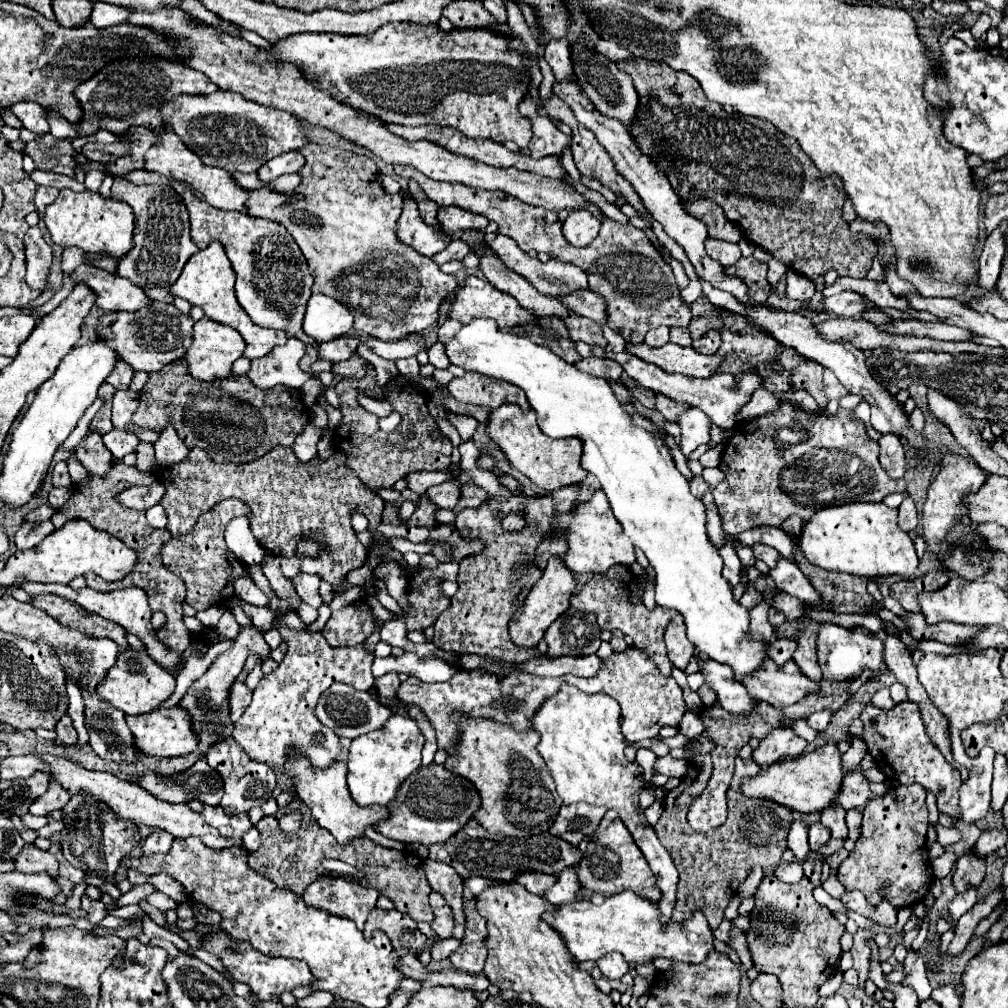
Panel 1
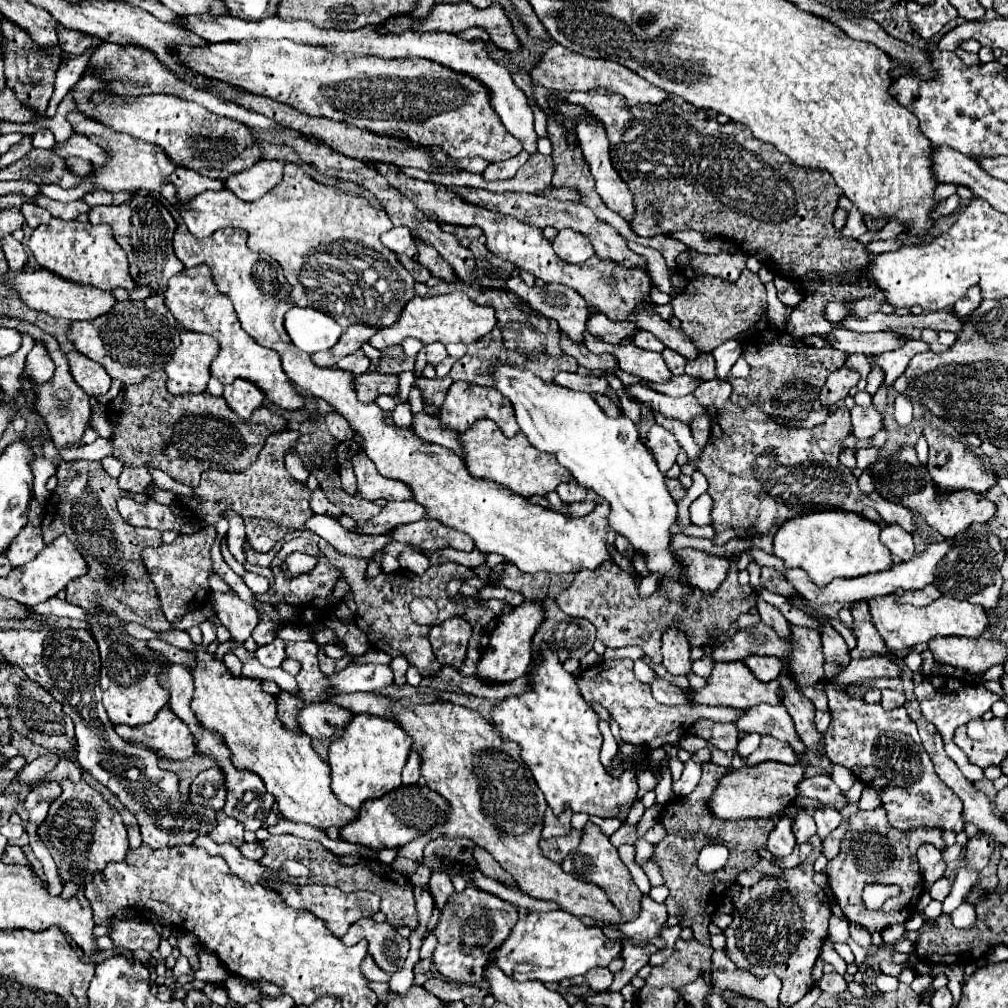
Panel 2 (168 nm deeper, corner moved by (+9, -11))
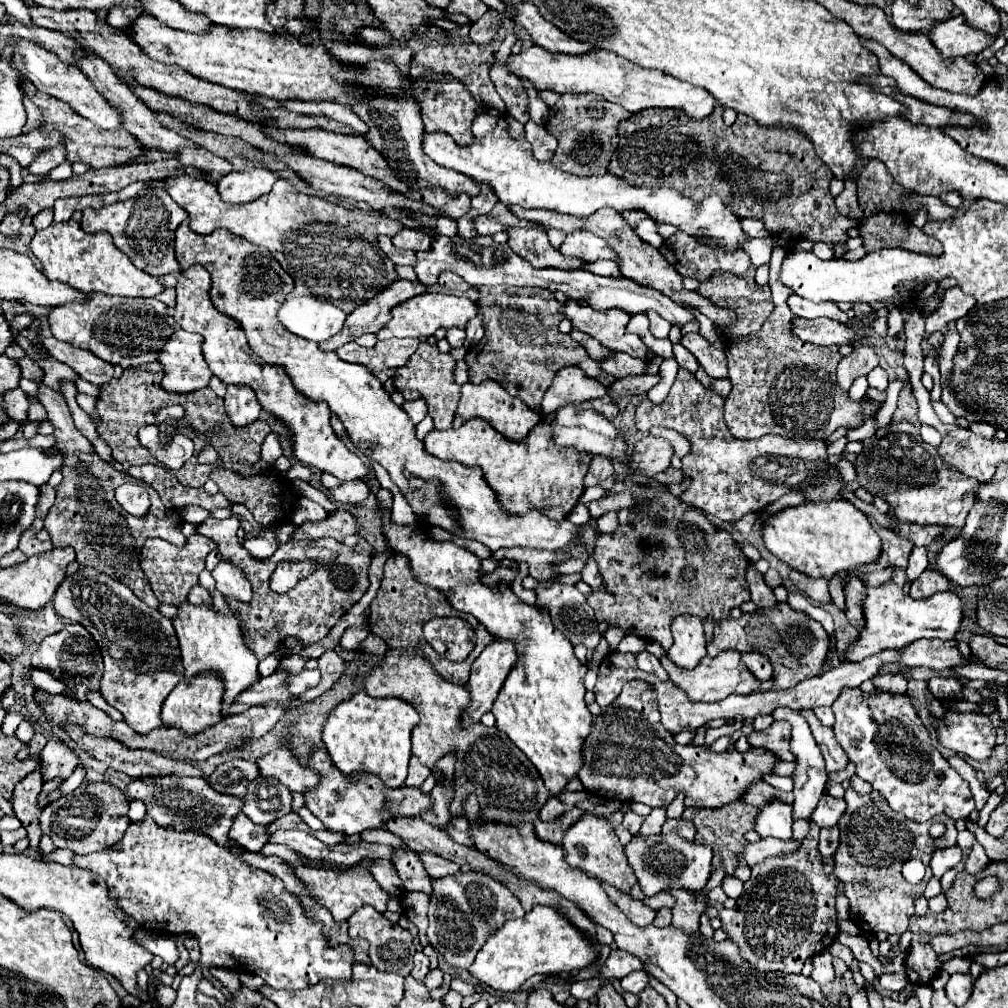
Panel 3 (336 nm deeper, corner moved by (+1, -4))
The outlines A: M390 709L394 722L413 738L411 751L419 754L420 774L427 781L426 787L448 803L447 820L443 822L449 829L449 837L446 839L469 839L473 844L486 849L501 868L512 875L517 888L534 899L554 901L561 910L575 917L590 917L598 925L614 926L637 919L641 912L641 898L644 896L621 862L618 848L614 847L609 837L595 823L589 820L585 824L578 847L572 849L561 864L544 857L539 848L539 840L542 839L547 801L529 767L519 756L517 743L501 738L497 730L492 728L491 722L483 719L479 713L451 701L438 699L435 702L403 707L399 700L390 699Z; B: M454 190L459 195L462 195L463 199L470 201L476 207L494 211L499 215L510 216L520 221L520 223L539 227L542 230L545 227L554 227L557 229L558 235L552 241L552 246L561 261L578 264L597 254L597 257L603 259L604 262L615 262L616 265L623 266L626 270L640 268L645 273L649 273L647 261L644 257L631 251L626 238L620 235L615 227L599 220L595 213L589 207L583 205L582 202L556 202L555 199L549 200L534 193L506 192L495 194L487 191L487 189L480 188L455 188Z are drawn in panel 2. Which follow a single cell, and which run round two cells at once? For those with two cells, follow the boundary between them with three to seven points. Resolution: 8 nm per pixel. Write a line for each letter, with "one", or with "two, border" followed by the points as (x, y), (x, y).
A: two, border (560, 864), (565, 871), (594, 882), (604, 892), (624, 921)
B: two, border (558, 231), (566, 227), (578, 231), (591, 243), (595, 253)

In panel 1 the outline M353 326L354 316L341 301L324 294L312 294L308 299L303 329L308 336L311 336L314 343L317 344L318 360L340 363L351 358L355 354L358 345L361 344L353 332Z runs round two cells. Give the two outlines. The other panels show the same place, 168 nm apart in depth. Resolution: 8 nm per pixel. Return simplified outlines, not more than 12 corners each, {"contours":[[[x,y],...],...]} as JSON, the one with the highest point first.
{"contours":[[[312,294],[303,329],[315,344],[353,332],[354,316],[332,296]],[[354,332],[317,344],[318,360],[346,361],[361,342]]]}

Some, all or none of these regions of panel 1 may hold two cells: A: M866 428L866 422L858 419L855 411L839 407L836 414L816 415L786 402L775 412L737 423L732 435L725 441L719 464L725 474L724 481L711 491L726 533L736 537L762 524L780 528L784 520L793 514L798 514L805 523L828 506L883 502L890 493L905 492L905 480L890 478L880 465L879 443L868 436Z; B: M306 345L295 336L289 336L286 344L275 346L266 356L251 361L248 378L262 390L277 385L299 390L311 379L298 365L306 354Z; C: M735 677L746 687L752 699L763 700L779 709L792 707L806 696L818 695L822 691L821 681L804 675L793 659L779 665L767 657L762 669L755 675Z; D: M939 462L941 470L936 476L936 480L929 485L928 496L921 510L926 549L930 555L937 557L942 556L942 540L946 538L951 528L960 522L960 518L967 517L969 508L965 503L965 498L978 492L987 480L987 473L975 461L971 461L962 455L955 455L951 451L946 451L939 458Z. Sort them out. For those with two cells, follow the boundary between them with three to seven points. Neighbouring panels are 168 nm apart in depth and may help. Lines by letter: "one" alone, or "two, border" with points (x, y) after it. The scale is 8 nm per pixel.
A: one
B: one
C: one
D: one

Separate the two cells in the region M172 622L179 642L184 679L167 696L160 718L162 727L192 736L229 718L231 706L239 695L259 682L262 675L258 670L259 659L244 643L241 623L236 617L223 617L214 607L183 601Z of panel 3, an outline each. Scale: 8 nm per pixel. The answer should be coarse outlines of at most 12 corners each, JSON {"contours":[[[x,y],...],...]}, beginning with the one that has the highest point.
{"contours":[[[183,601],[172,619],[184,680],[223,683],[222,719],[261,680],[241,623]],[[181,679],[162,706],[162,727],[192,736],[222,720],[223,683]]]}

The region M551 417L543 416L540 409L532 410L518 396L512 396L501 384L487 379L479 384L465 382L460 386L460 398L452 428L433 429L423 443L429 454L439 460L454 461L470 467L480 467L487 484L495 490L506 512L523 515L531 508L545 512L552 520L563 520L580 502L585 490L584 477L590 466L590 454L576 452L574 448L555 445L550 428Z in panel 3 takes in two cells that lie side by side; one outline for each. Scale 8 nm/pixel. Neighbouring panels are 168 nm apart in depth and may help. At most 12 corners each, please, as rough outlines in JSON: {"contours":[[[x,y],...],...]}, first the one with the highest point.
{"contours":[[[465,382],[452,428],[483,418],[522,441],[542,420],[501,384]],[[551,417],[522,441],[483,418],[433,429],[439,460],[480,467],[506,512],[563,520],[590,454],[555,445]]]}

